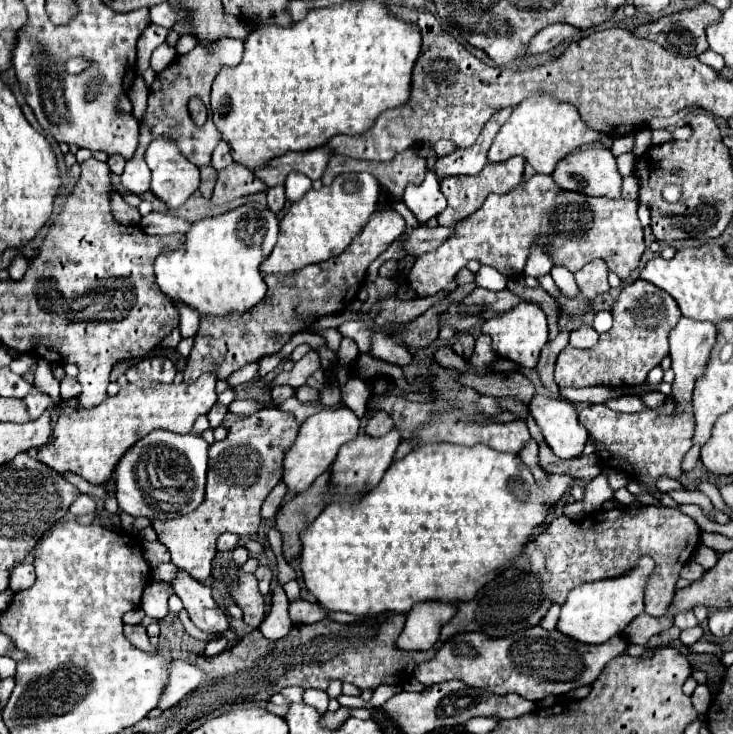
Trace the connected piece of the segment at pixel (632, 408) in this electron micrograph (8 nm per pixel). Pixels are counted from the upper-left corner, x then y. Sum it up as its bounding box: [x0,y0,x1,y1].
[606,395,648,413]

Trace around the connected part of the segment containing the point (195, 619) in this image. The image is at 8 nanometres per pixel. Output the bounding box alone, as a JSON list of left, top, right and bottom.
[172,569,228,633]

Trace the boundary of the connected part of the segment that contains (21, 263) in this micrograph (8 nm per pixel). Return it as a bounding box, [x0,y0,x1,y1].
[8,255,28,281]

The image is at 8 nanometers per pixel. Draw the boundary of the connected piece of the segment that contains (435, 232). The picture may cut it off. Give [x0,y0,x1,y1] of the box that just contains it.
[404,225,456,255]

